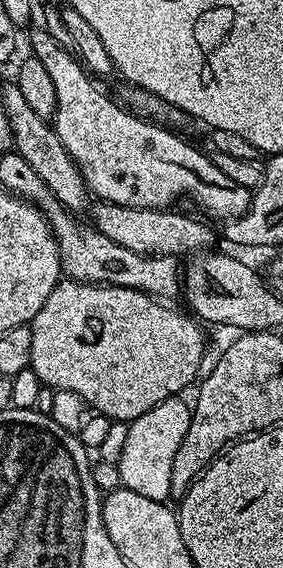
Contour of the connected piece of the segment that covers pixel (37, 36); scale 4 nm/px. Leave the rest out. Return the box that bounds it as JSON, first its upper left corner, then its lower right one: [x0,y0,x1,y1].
[27,26,250,222]

